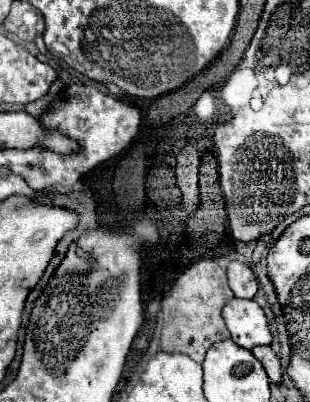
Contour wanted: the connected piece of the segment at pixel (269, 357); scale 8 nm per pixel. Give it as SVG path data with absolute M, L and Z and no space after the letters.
M259 345L259 347L253 347L251 353L261 361L261 365L265 367L271 383L279 383L281 381L281 365L279 365L279 359L277 355L271 351L271 347L267 345Z

